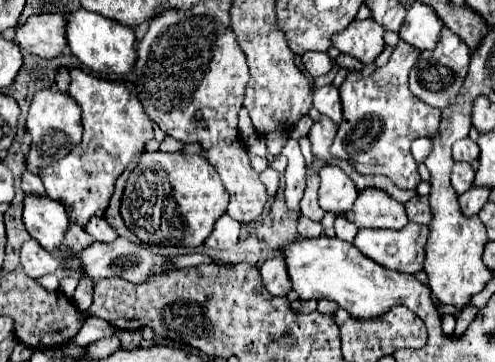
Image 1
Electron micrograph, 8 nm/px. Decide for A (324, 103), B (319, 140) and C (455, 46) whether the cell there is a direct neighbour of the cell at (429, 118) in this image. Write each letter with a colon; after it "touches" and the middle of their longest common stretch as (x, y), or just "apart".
A: touches (341, 107)
B: touches (332, 142)
C: touches (413, 93)

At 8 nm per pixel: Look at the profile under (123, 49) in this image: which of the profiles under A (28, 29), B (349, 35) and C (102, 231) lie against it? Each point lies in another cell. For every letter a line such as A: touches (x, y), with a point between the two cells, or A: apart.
A: touches (65, 31)
B: apart
C: apart

